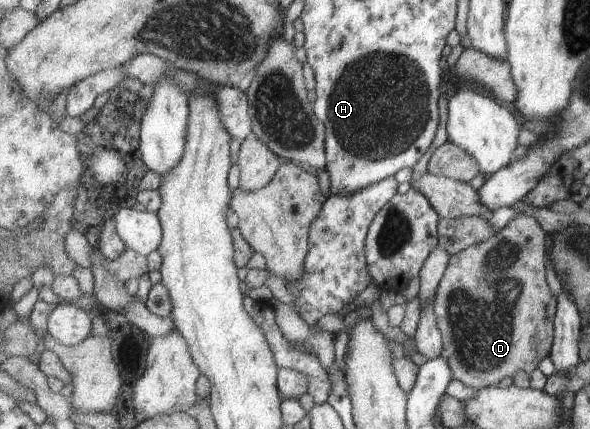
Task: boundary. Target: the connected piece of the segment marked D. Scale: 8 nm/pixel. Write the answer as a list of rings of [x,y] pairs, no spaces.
[[[521,214],[491,239],[451,256],[433,309],[444,336],[442,357],[449,361],[454,380],[483,390],[499,385],[505,377],[512,378],[517,371],[531,374],[545,357],[550,357],[556,338],[558,297],[553,296],[547,283],[547,236],[537,219]]]

